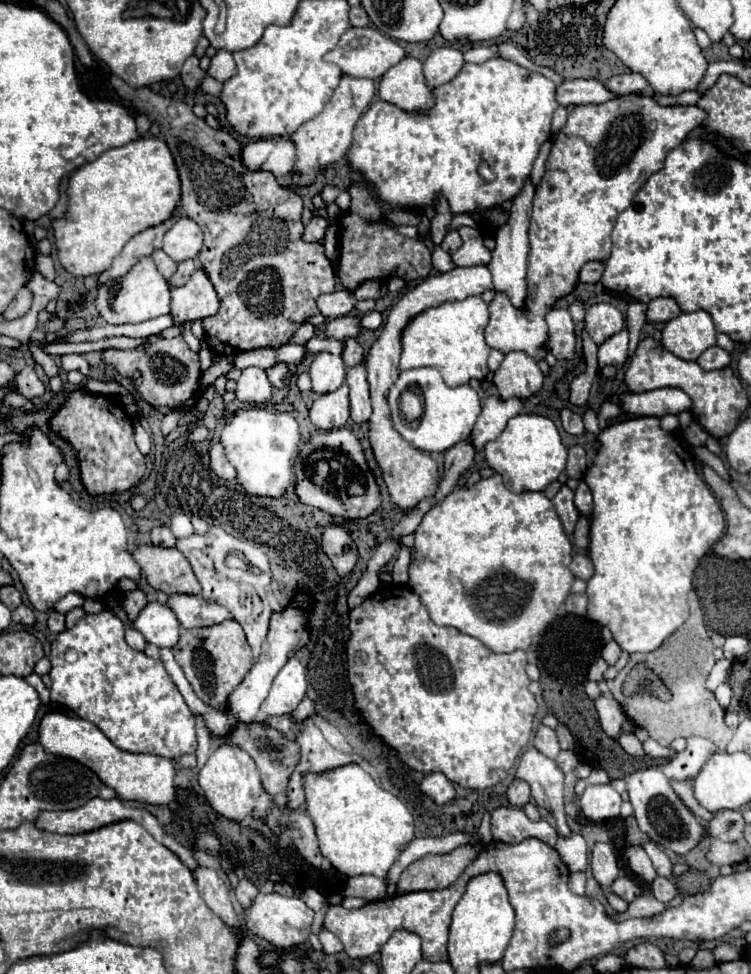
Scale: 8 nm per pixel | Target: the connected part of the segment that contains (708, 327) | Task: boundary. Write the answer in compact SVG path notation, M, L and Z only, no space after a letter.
M704 310L680 314L668 320L662 330L662 346L682 360L696 360L714 344L716 330L710 314Z

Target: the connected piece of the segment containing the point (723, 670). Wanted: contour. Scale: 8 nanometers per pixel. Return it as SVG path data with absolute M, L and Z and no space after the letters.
M722 658L722 660L718 660L718 662L714 664L714 668L712 668L712 672L710 672L708 680L706 680L706 688L708 688L710 692L714 692L716 686L722 684L722 682L728 678L730 666L732 666L732 662L726 660L726 658Z

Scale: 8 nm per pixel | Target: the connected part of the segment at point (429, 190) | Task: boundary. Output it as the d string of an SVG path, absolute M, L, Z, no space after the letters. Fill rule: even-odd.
M492 58L484 64L464 64L458 76L434 88L434 106L428 112L404 112L394 104L376 100L368 112L356 122L354 140L348 150L348 168L360 172L375 189L377 197L392 208L434 206L442 194L448 200L452 214L476 214L498 208L504 200L520 194L528 182L532 164L540 146L550 138L552 114L558 108L556 84L542 74L530 72L516 62ZM480 162L486 162L496 178L492 182L478 174Z

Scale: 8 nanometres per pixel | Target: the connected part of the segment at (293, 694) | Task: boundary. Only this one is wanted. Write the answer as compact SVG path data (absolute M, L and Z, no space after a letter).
M290 658L274 678L268 698L262 702L260 712L264 716L290 714L306 696L306 672L298 658Z

